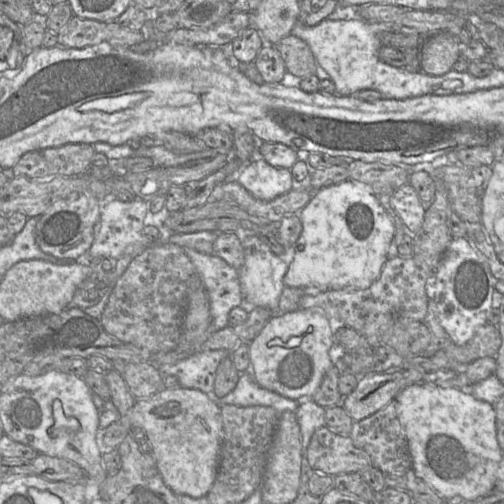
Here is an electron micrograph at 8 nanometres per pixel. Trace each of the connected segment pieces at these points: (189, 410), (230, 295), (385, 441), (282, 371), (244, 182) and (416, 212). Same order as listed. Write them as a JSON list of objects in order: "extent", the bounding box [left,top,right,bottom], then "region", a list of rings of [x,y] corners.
[{"extent":[104,388,223,498],"region":[[[183,388],[161,389],[149,398],[138,399],[132,409],[124,416],[105,429],[104,444],[108,448],[116,448],[123,439],[132,433],[134,427],[141,427],[145,431],[151,446],[158,471],[164,483],[175,493],[194,498],[208,494],[217,476],[218,466],[223,445],[223,422],[221,405],[211,397],[198,390]]]},{"extent":[185,248,246,331],"region":[[[185,248],[185,251],[199,273],[209,296],[211,331],[228,326],[230,311],[237,306],[246,305],[240,284],[239,269],[214,254],[204,254],[193,248]]]},{"extent":[350,401,412,476],"region":[[[391,401],[373,415],[354,422],[350,437],[354,445],[368,453],[372,465],[385,475],[405,476],[412,468],[412,458],[405,431],[397,414],[398,402]]]},{"extent":[247,309,335,399],"region":[[[297,309],[274,315],[249,347],[247,372],[258,385],[290,399],[313,398],[324,374],[334,364],[335,328],[320,309]]]},{"extent":[237,157,294,201],"region":[[[262,157],[245,163],[237,174],[237,182],[263,201],[272,201],[294,188],[291,169],[271,166]]]},{"extent":[391,182,425,235],"region":[[[407,182],[391,196],[391,207],[399,216],[404,227],[414,235],[421,227],[425,209],[414,188]]]}]

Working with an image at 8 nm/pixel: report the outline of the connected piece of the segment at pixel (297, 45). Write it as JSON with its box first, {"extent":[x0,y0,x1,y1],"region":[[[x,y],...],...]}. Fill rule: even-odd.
{"extent":[275,34,317,78],"region":[[[289,34],[275,44],[275,47],[285,63],[288,77],[303,78],[317,72],[316,59],[308,44],[300,38]]]}

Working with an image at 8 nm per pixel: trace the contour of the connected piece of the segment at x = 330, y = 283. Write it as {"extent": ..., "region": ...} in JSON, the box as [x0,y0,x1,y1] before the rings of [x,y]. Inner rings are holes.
{"extent":[284,179,395,289],"region":[[[347,179],[314,192],[299,217],[302,232],[284,277],[285,286],[366,289],[379,277],[389,259],[395,226],[375,194]]]}

